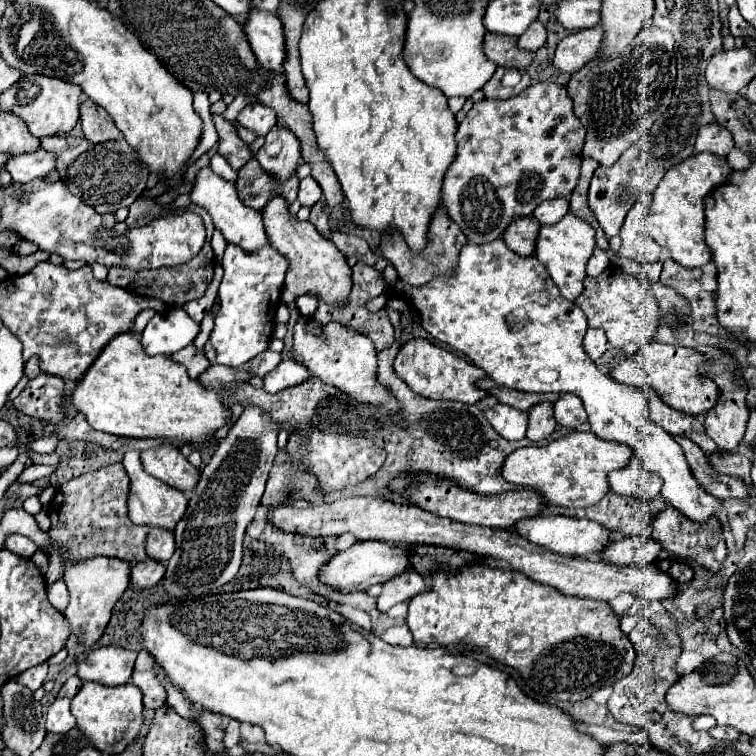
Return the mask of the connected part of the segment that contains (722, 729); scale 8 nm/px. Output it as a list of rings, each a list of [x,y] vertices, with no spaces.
[[[714,726],[708,730],[708,734],[712,734],[714,738],[718,740],[736,740],[736,738],[748,738],[744,734],[740,734],[736,728],[730,728],[730,726]]]

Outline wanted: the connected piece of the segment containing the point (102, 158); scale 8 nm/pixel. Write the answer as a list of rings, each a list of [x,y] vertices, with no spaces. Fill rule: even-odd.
[[[48,136],[40,138],[40,142],[44,150],[54,154],[56,172],[68,186],[68,190],[100,214],[130,206],[134,202],[134,196],[138,198],[140,192],[146,188],[148,168],[136,158],[134,150],[124,140],[92,144],[86,138],[78,136]]]

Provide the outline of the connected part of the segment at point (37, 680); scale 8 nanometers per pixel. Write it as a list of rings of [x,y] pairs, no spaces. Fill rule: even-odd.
[[[38,664],[36,668],[30,668],[22,674],[18,674],[14,680],[28,686],[30,690],[38,690],[42,684],[44,684],[44,678],[46,678],[46,672],[48,672],[48,664]]]

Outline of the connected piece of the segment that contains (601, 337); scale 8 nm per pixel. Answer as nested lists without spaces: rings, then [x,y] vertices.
[[[588,328],[586,336],[584,336],[584,350],[588,350],[588,356],[592,360],[598,360],[608,350],[608,340],[606,340],[604,330]]]

